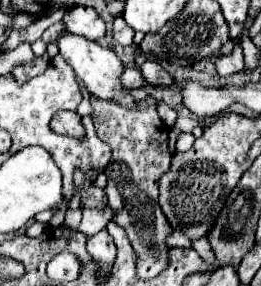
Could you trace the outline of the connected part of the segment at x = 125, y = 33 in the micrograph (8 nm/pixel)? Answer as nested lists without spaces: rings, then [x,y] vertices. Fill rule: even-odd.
[[[117,17],[113,23],[113,39],[121,45],[133,45],[133,35],[135,31],[131,31],[131,27],[127,27],[121,17]]]

